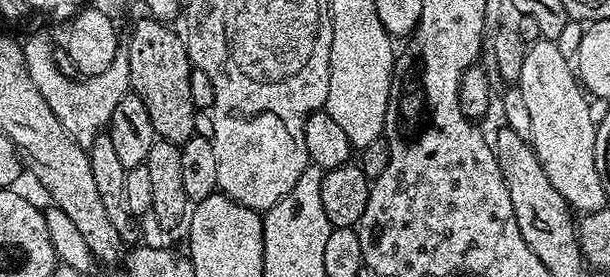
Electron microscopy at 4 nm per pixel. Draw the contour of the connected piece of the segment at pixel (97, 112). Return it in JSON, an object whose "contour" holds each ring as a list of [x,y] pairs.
{"contour":[[[34,31],[27,39],[21,40],[22,52],[24,53],[24,65],[28,65],[28,77],[32,77],[32,85],[36,85],[36,89],[40,89],[40,97],[44,97],[44,101],[48,103],[48,109],[56,115],[56,121],[60,121],[60,125],[64,125],[66,132],[81,145],[89,149],[92,141],[96,141],[96,137],[103,134],[109,128],[110,118],[116,109],[116,105],[120,105],[120,101],[131,90],[130,70],[128,69],[128,53],[125,49],[120,49],[116,53],[116,57],[112,61],[112,65],[108,65],[108,69],[104,69],[104,73],[99,75],[87,75],[84,81],[77,78],[60,73],[60,69],[56,69],[56,61],[54,60],[55,40],[50,40],[50,35],[46,31]]]}

